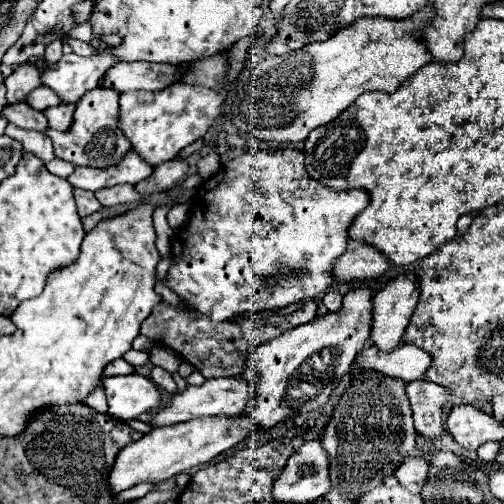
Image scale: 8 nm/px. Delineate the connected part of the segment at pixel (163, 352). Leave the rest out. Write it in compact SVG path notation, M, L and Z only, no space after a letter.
M156 346L156 348L150 350L150 362L156 364L156 366L162 366L170 374L174 374L174 372L178 372L178 366L180 366L182 360L172 350L166 350L166 348Z

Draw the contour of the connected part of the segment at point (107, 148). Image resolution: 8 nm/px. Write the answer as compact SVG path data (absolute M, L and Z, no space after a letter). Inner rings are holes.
M94 88L78 100L74 110L74 124L70 124L70 132L58 132L48 128L44 134L54 144L54 154L68 160L74 166L96 166L104 168L120 162L120 158L130 150L130 142L122 136L118 128L118 92L106 88Z

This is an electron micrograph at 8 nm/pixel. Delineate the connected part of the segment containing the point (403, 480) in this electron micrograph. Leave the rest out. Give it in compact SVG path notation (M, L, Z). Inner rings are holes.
M406 458L398 470L394 472L394 476L398 478L398 482L414 492L420 494L422 492L422 484L426 484L426 476L428 476L428 462L424 458Z

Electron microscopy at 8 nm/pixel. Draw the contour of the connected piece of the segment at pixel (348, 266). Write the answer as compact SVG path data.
M350 240L346 252L336 260L332 268L332 276L338 282L348 280L364 280L364 278L378 278L390 268L390 260L378 252L378 248Z

